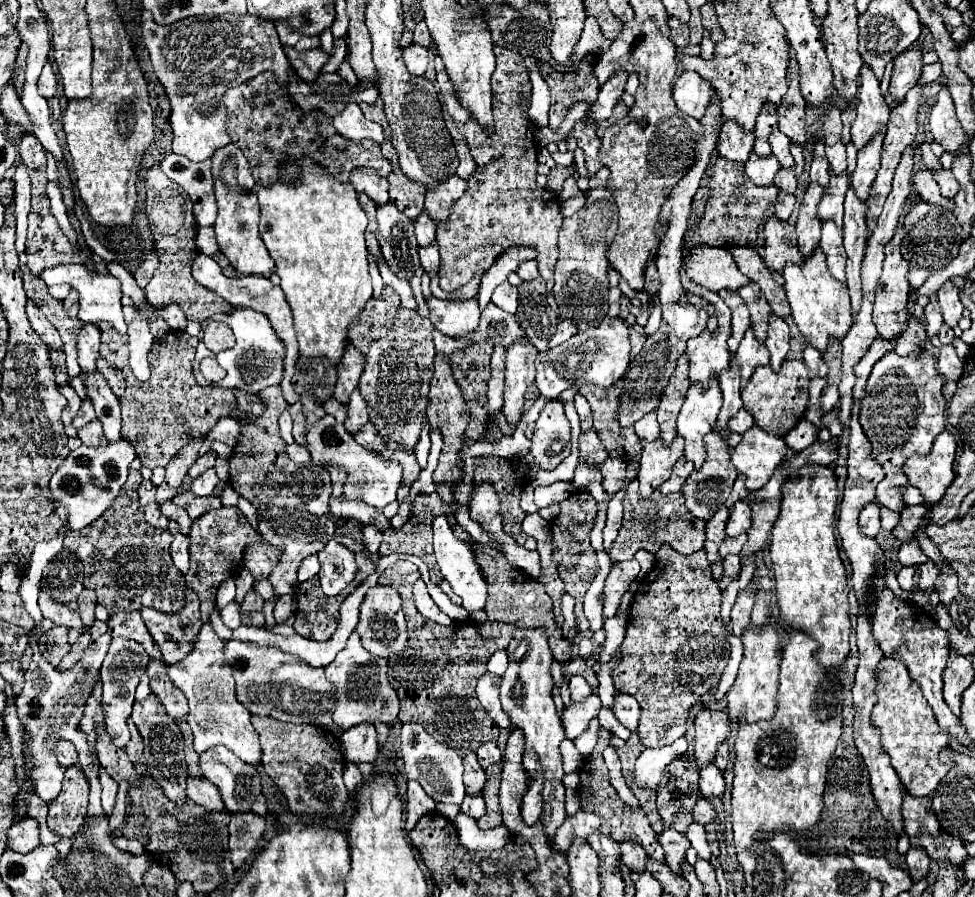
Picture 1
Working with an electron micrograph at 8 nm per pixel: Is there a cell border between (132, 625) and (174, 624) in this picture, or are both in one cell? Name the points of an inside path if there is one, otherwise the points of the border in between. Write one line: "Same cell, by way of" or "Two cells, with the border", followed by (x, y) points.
Two cells, with the border (140, 610), (142, 620), (145, 622), (146, 628), (149, 630), (149, 633), (153, 636), (153, 639), (157, 642), (158, 648), (161, 650), (163, 660)

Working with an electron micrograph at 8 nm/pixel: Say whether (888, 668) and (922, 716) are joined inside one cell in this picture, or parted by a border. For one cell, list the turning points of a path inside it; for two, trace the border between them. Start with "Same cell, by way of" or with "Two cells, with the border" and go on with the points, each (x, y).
Same cell, by way of (903, 694)

